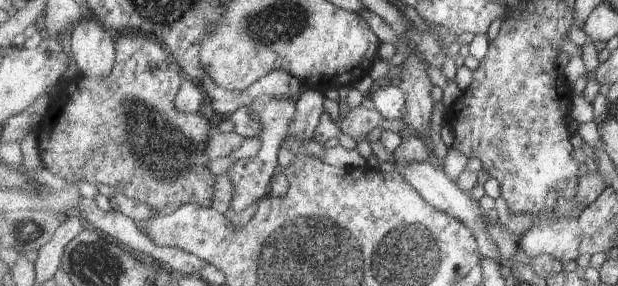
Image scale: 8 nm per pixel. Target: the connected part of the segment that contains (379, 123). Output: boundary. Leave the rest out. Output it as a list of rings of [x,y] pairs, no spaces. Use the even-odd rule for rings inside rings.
[[[362,105],[350,109],[339,123],[341,124],[342,132],[355,140],[369,134],[371,130],[375,130],[377,127],[394,131],[395,133],[401,132],[405,128],[403,120],[387,120],[382,115],[382,112],[379,112],[375,107],[371,109]]]

